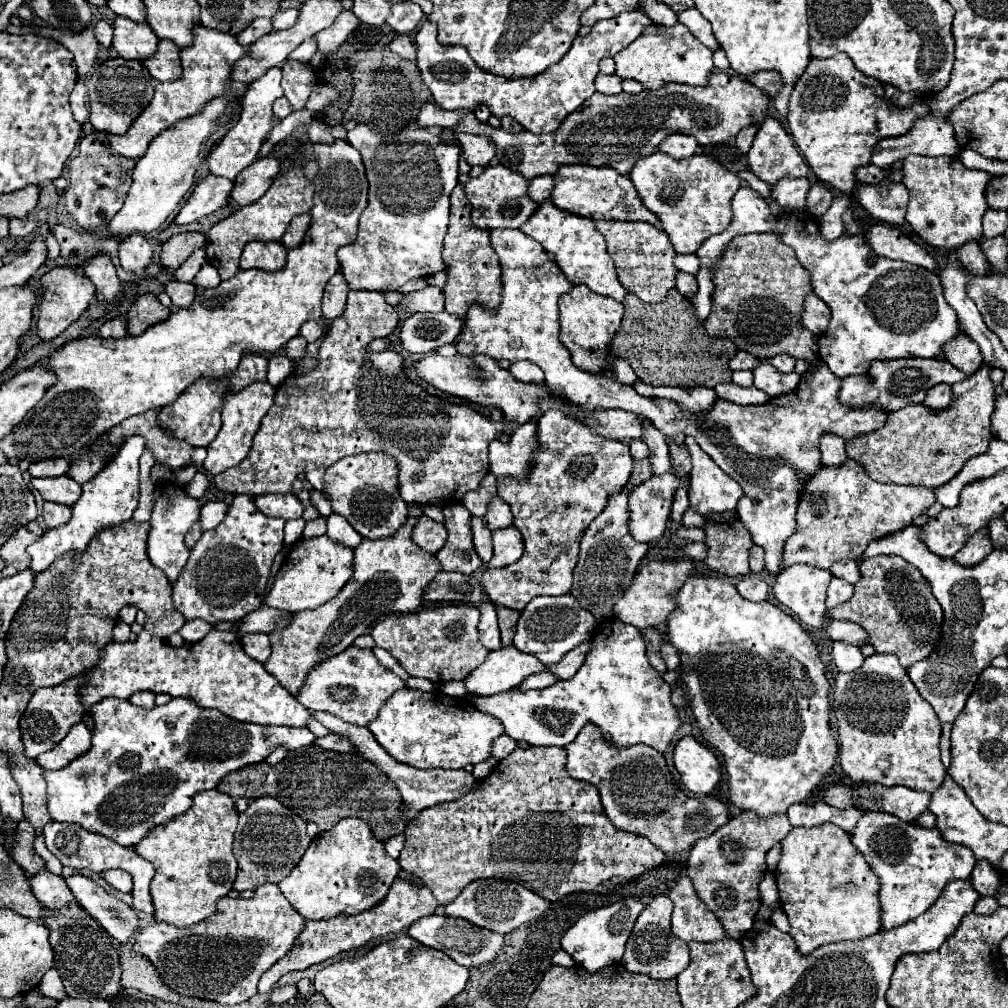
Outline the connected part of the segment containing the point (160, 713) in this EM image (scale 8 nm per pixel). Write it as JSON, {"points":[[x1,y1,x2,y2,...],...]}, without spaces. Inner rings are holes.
{"points":[[108,697,94,703,90,713,94,717,92,749,58,771,44,769,44,779,48,783,48,813,54,821,78,823,84,829,110,837,124,847,136,845,152,827,168,823,176,815,188,811,192,797,198,791,214,789,228,773,250,763,264,761,278,747,284,747,286,751,300,751,316,741,316,735,306,727,296,729,242,723,216,709,198,707,192,699,184,697,176,697,166,705,154,705,152,709,132,705,128,699]]}

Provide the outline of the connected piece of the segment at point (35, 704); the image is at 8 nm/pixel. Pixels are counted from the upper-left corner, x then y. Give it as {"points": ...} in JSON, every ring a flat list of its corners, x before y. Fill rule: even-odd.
{"points":[[76,675,68,681,64,681,62,685,56,685,56,687,50,687,50,689,38,689,22,719,20,719,20,731,22,731,22,741,24,741,24,755,28,759,32,757,38,757,40,753,52,749,56,743,60,743,72,725,80,723,82,721,82,715,84,715,84,705,82,705,82,697,80,697,80,689,84,687,84,675]]}

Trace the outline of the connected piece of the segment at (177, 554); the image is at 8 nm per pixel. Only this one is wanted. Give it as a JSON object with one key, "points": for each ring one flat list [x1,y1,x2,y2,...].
{"points":[[176,485,176,503,164,491,156,489,154,509,152,509,152,517,150,517,150,533,148,533,148,559,154,567,162,569,172,583,178,579,178,575,182,573,182,569,188,561,188,549,184,545,184,535,198,521,200,507,202,507,202,501,186,495,184,487]]}

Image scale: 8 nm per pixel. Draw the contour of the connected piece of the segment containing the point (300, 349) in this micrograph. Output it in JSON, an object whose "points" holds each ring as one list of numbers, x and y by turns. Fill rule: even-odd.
{"points":[[296,335,296,337,286,345,286,353,288,353,288,357,290,357,292,361,302,359,302,357,304,357,304,349,306,349,306,345,304,345,304,339,302,339,300,335]]}

